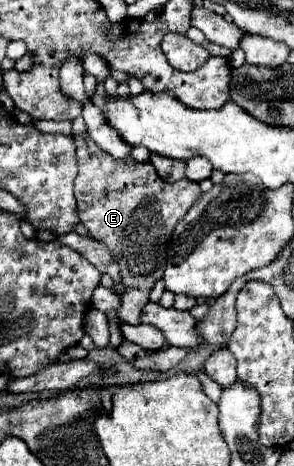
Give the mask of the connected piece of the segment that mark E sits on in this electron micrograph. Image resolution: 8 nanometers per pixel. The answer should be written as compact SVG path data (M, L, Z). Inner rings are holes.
M74 140L78 146L76 154L80 170L74 180L80 222L86 226L92 238L104 242L110 250L118 250L120 266L144 266L144 276L132 276L128 272L122 276L126 292L122 294L118 318L136 326L140 324L140 312L148 304L152 286L162 278L172 230L188 208L200 198L202 190L198 182L190 182L188 178L182 178L180 182L162 182L150 162L136 162L130 156L116 160L92 140Z

